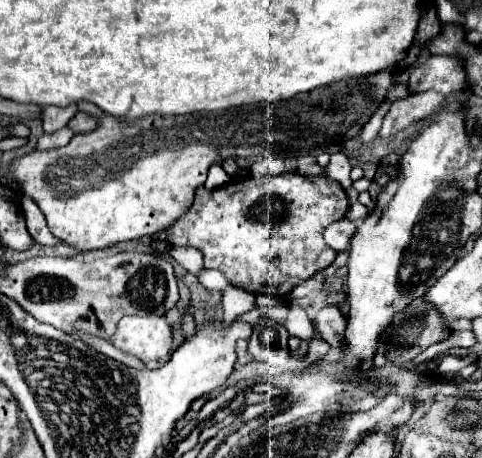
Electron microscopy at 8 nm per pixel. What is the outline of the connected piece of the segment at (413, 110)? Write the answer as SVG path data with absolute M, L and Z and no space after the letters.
M434 91L410 95L404 99L394 99L388 113L384 115L382 127L378 131L378 139L388 139L398 131L410 127L412 123L430 117L442 103L444 103L444 97Z

